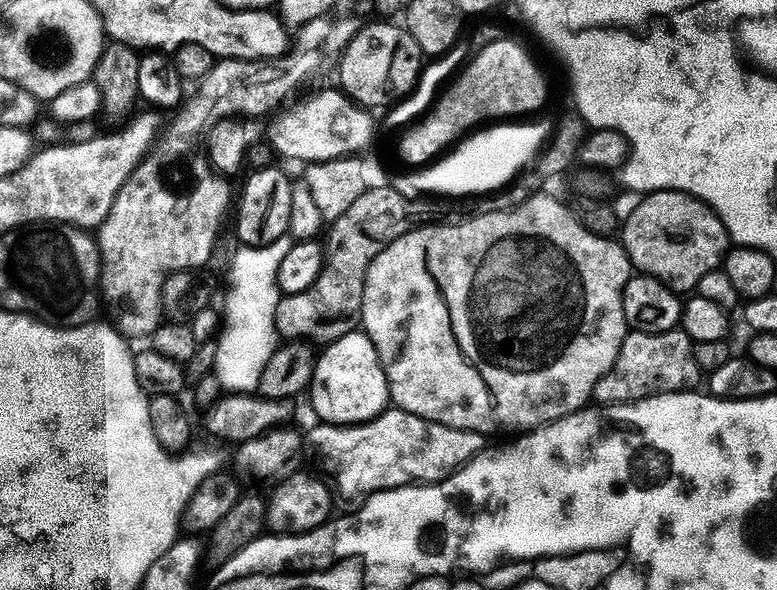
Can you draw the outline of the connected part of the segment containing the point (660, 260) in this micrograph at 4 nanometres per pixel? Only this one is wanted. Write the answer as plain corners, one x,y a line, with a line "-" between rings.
649,192
622,220
622,243
637,273
661,280
677,294
695,289
702,274
717,271
729,251
730,241
716,211
697,196
685,192

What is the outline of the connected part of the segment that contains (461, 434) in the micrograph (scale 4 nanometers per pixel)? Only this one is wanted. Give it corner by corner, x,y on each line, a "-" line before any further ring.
395,406
381,412
375,420
363,424
345,426
331,422
316,423
320,424
314,425
308,436
306,432
306,444
312,447
316,455
316,464
321,468
319,471
326,477
337,497
345,496
348,500
356,501
371,496
373,492
384,492
387,488
405,488
407,484
435,484
438,480
445,480
469,460
473,460
486,444
485,437
474,430
429,424
421,416
403,412

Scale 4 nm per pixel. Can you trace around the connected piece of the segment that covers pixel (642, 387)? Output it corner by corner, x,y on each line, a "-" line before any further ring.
679,327
671,328
665,332
638,332
629,331
627,338
618,350
618,358
614,366
602,378
598,378
594,396
601,405
612,406
617,402
635,402
644,396
655,396
658,392
687,392
695,389
702,373
698,362
694,358
692,349
694,341
690,339

